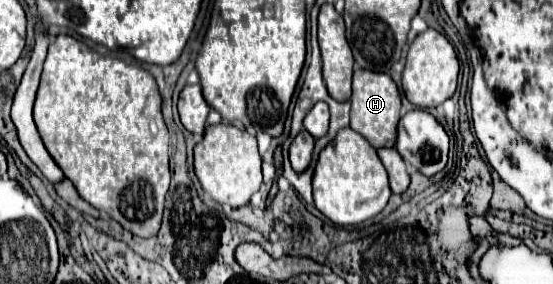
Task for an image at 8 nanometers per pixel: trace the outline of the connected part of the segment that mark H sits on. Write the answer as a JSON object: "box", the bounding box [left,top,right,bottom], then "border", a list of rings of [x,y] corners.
{"box":[351,68,401,148],"border":[[[357,68],[353,74],[353,94],[351,94],[351,128],[359,132],[373,148],[395,146],[397,138],[397,122],[399,122],[401,96],[395,82],[389,74],[361,70]]]}

